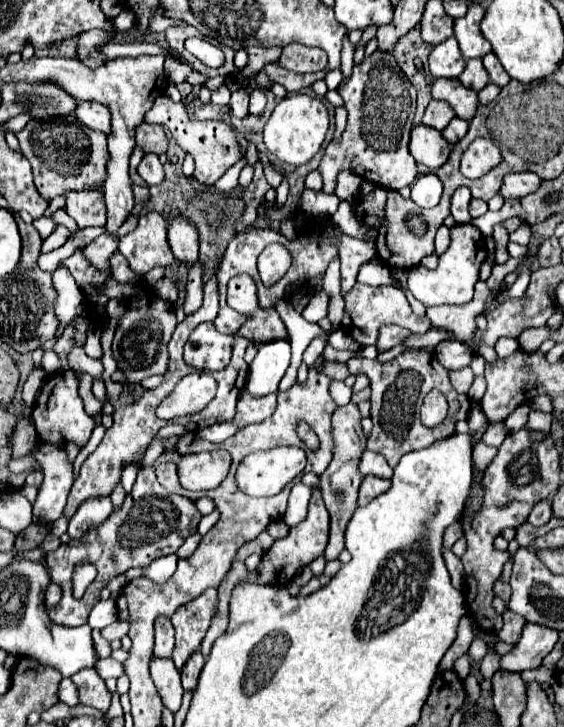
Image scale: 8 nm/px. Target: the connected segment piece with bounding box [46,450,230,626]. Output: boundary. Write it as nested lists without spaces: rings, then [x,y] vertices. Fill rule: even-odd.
[[[176,450],[164,452],[152,466],[140,468],[138,478],[134,482],[134,488],[130,494],[126,494],[124,504],[120,510],[112,512],[106,522],[100,526],[94,526],[88,530],[80,540],[70,540],[68,544],[60,544],[54,552],[46,554],[46,564],[52,580],[62,586],[64,596],[58,606],[50,608],[48,614],[54,622],[64,624],[64,626],[82,626],[86,624],[86,618],[94,604],[100,600],[100,590],[118,574],[124,574],[128,568],[138,568],[138,566],[148,566],[152,560],[174,554],[184,540],[196,532],[198,522],[202,514],[196,510],[194,502],[190,502],[184,496],[170,494],[166,492],[160,482],[156,480],[156,466],[162,462],[174,462],[178,470],[228,470],[230,468],[230,454],[226,450],[214,450],[214,452],[204,452],[204,454],[178,454]],[[76,562],[92,562],[98,568],[96,580],[88,586],[84,598],[76,600],[72,596],[72,568]]]

